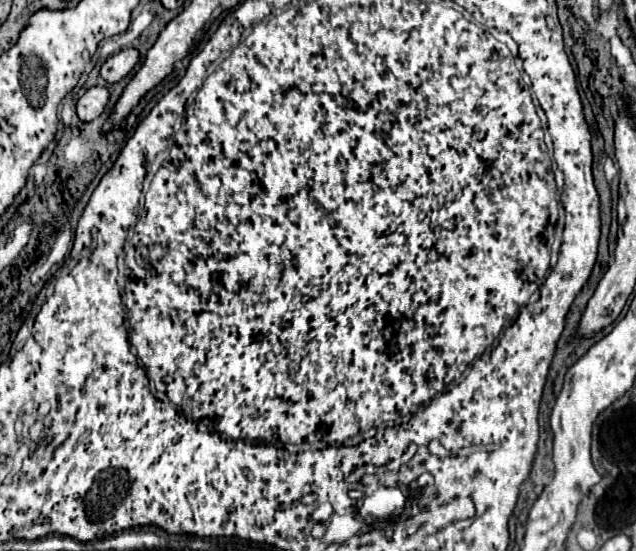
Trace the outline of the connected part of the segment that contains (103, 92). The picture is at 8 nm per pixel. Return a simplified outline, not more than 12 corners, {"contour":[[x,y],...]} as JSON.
{"contour":[[107,86],[89,88],[77,102],[83,122],[95,120],[109,102]]}

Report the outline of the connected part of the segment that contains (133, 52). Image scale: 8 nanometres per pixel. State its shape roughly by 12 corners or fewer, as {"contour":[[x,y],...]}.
{"contour":[[137,48],[113,54],[101,68],[107,84],[125,78],[139,62]]}

